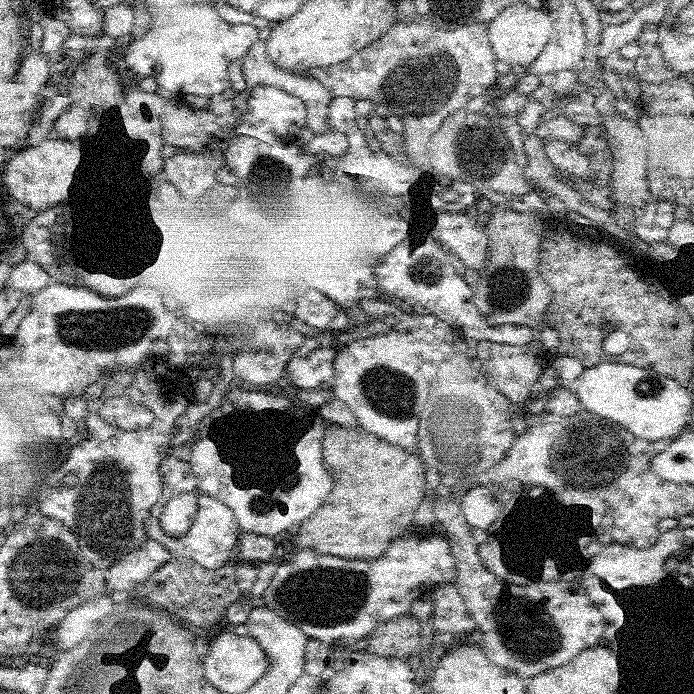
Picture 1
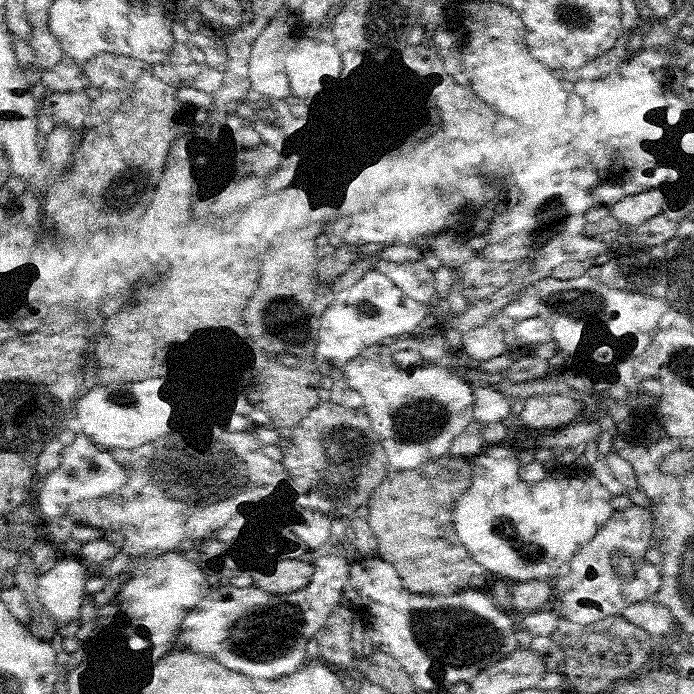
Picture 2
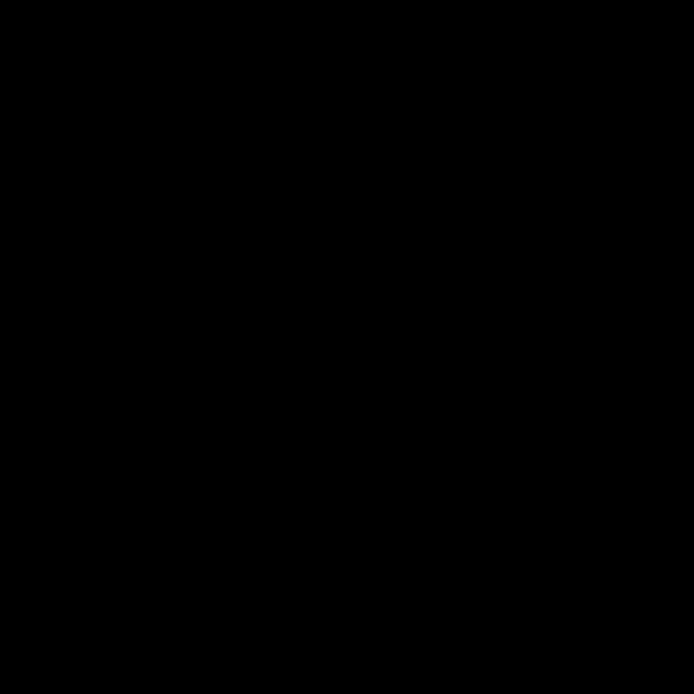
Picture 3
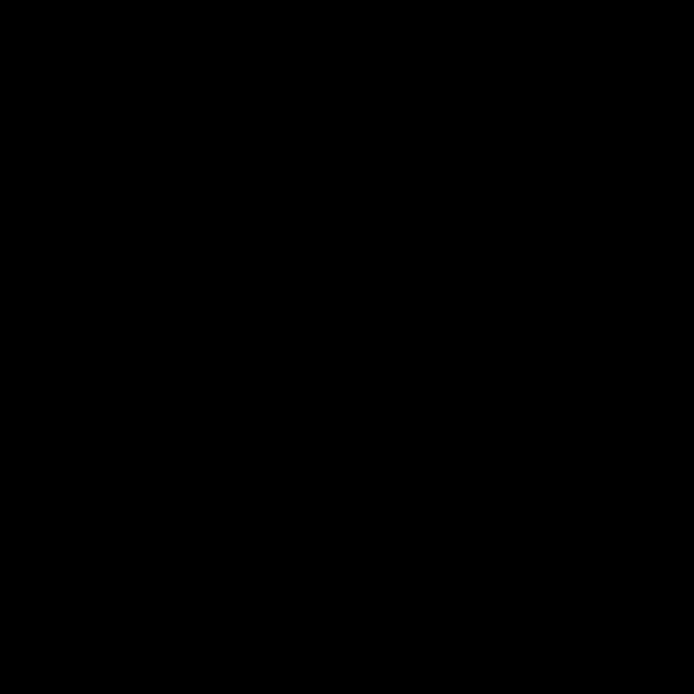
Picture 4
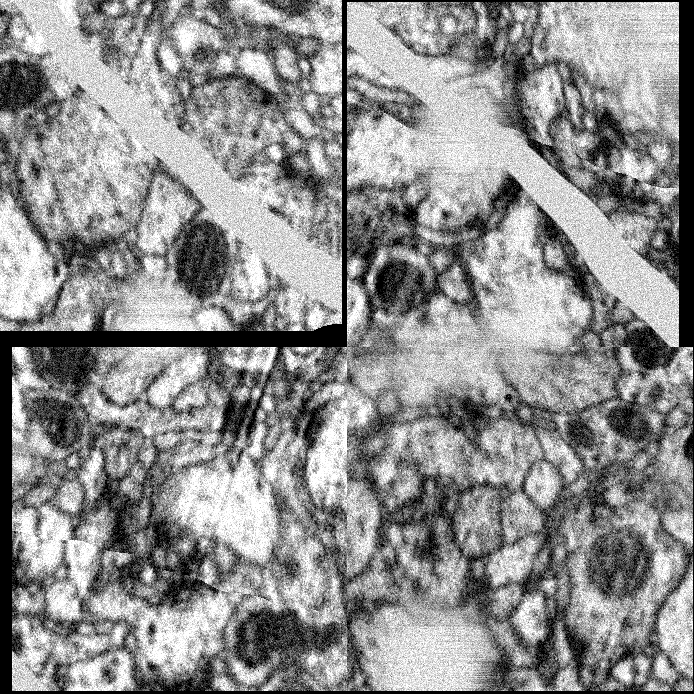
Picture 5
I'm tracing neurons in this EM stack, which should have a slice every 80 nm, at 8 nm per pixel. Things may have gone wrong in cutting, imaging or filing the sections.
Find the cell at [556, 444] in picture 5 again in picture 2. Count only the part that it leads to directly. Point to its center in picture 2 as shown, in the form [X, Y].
[185, 485]

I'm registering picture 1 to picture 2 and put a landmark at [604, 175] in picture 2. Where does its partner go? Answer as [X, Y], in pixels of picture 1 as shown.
[225, 135]

